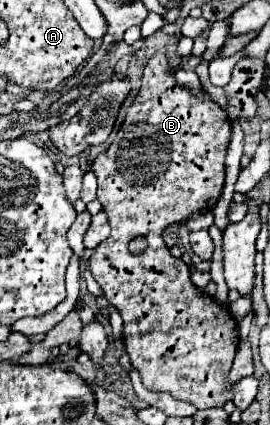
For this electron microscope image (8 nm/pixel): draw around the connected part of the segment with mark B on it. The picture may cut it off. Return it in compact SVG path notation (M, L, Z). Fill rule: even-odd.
M155 53L147 67L145 67L145 73L143 73L143 87L137 95L137 99L133 101L133 105L129 107L129 113L127 113L127 119L123 123L123 127L119 129L119 133L115 135L115 141L111 143L111 147L101 153L95 161L93 161L93 173L97 175L99 179L99 189L97 189L97 199L101 201L103 205L103 211L107 213L109 217L109 223L111 223L111 235L107 241L103 241L91 255L89 259L89 269L91 269L91 275L97 279L97 283L101 285L107 301L121 313L123 317L123 335L125 335L125 345L127 345L127 353L131 357L131 365L135 369L139 369L141 373L141 379L143 379L143 385L151 391L167 391L171 393L173 397L177 399L183 399L183 401L189 401L193 405L197 405L197 409L211 409L211 407L225 407L227 401L233 399L233 393L235 393L235 383L231 383L227 377L229 377L229 371L231 371L231 365L233 365L233 357L235 357L235 351L237 351L237 343L239 343L239 327L231 315L231 311L217 303L215 297L209 297L207 293L199 291L191 279L189 279L189 267L181 261L181 259L175 259L169 251L169 247L165 245L163 241L163 231L177 223L185 223L189 221L195 213L201 213L201 211L211 211L217 203L217 199L221 197L221 191L223 191L223 183L225 183L225 155L227 155L227 147L229 147L229 141L231 141L231 119L227 117L227 113L223 111L221 105L217 105L209 93L205 93L205 97L197 97L195 93L191 93L187 87L181 87L175 77L173 77L173 69L169 67L169 61L167 61L167 55L165 53ZM135 237L145 237L149 241L147 249L139 255L133 255L129 251L129 241L133 241Z

